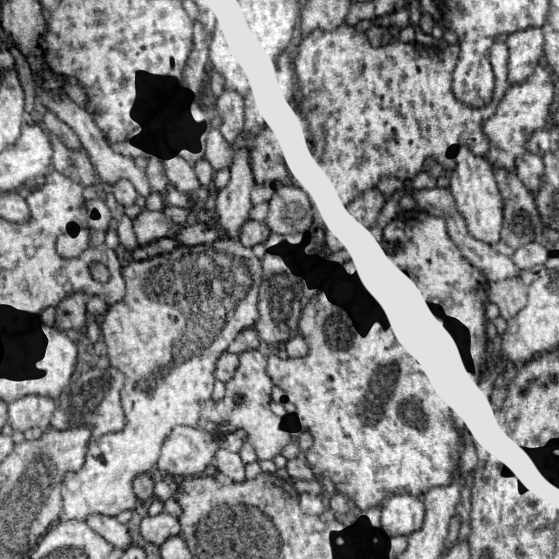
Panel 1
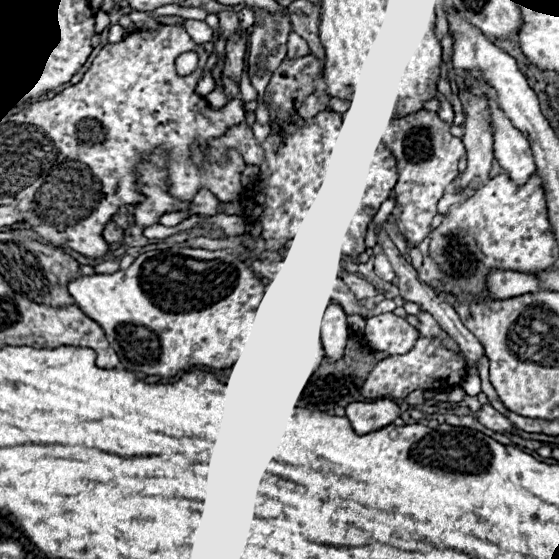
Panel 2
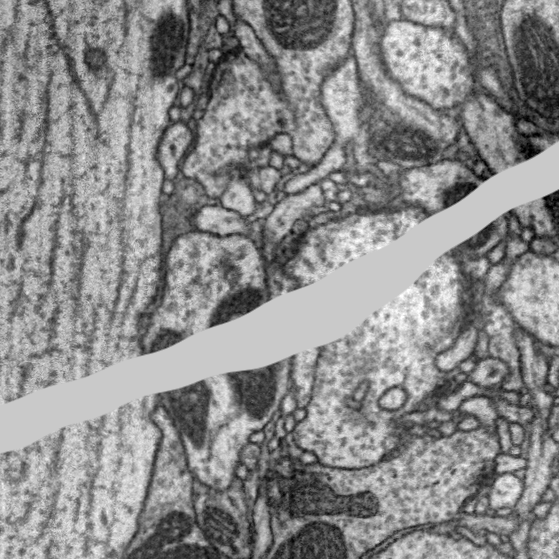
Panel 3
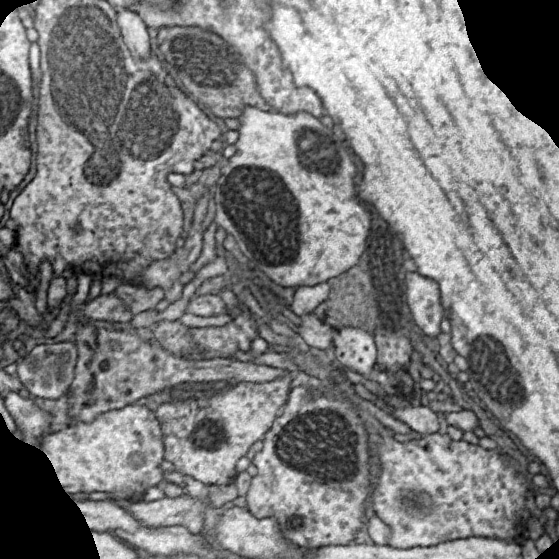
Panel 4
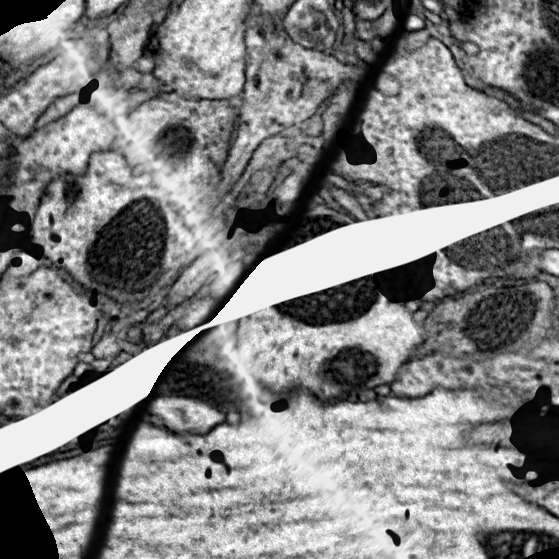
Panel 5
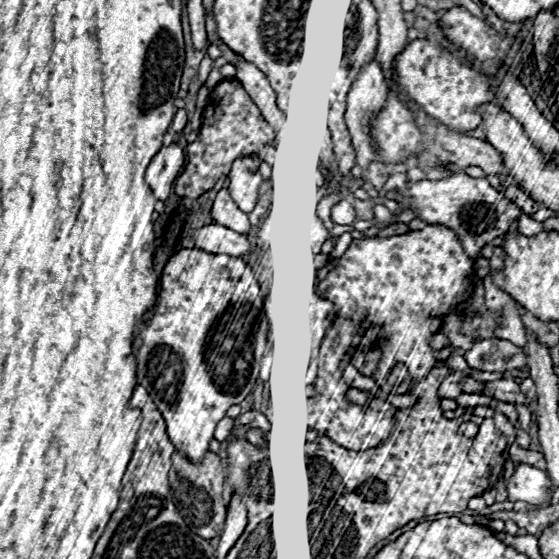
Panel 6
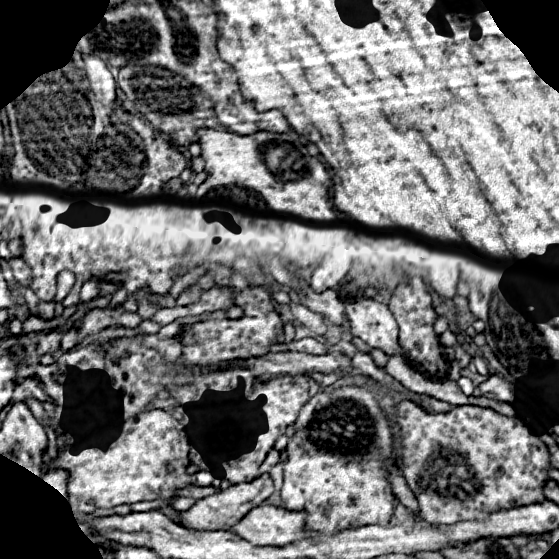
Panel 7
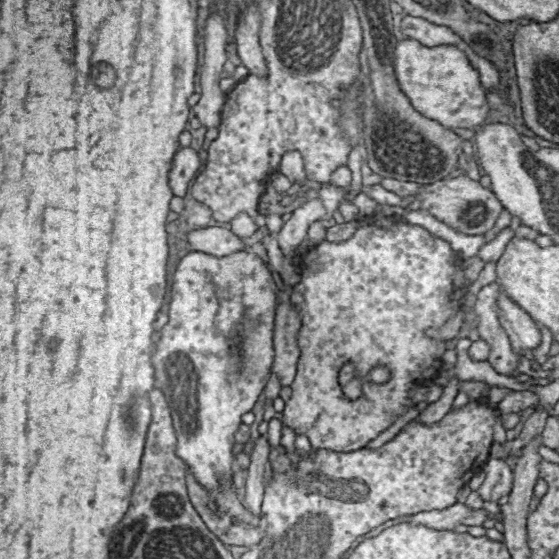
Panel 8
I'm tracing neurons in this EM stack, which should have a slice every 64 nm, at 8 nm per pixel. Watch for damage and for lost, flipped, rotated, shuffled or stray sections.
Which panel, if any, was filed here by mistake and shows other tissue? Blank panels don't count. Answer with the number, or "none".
1

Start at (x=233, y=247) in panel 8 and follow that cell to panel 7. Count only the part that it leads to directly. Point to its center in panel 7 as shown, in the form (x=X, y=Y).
(x=327, y=275)

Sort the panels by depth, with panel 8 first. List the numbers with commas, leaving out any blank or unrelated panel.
8, 3, 6, 2, 7, 4, 5

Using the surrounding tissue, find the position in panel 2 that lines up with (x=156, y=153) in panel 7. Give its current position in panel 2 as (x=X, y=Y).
(x=74, y=238)

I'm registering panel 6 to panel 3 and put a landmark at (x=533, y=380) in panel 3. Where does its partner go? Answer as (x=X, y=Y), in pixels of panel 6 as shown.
(x=535, y=361)

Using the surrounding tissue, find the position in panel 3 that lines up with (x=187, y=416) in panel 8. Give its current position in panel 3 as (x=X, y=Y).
(x=196, y=436)

